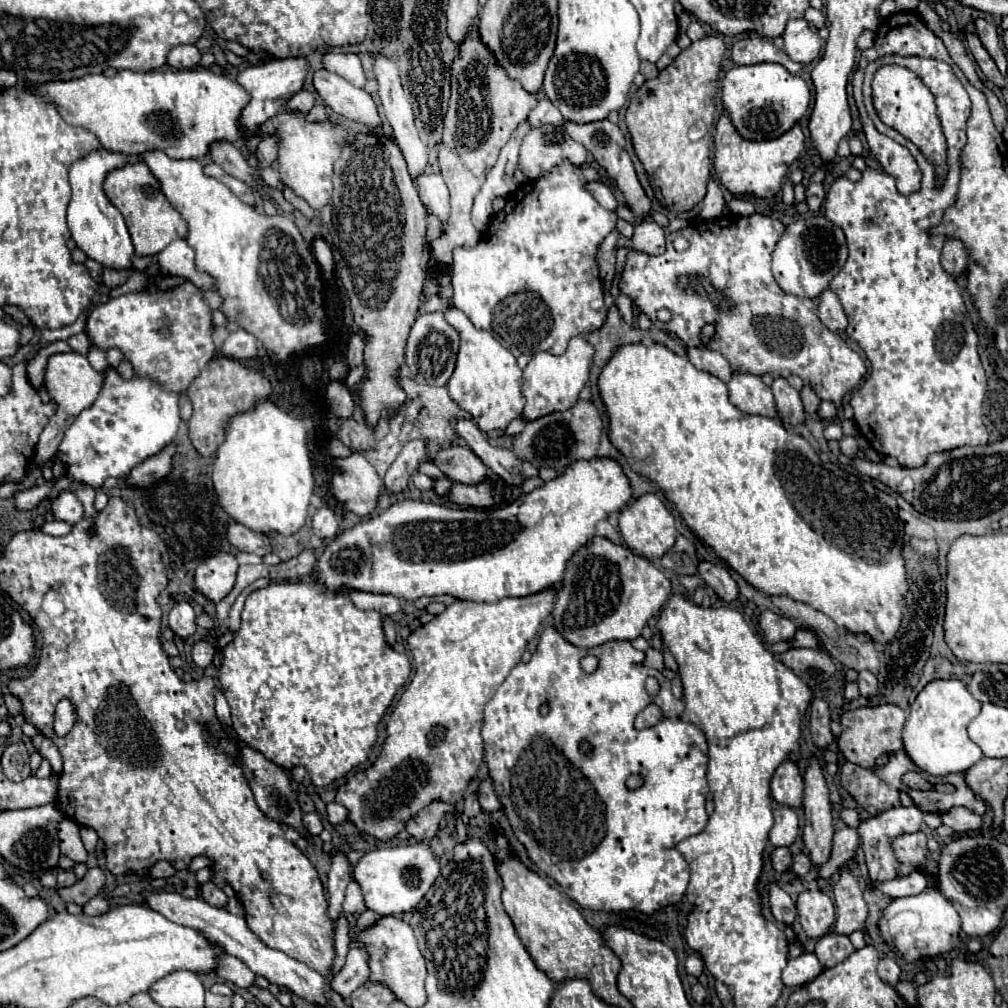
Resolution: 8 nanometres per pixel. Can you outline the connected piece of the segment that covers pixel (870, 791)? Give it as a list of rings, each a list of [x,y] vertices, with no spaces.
[[[851,762],[843,764],[841,782],[843,782],[845,790],[873,816],[881,814],[889,808],[901,806],[899,790],[889,788],[871,770],[865,770],[857,764],[851,764]]]

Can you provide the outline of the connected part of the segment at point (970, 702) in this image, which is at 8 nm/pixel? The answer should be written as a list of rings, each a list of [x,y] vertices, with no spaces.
[[[933,680],[929,682],[909,708],[909,718],[903,730],[903,744],[909,758],[931,776],[947,776],[951,772],[965,772],[983,758],[977,744],[967,736],[967,724],[979,714],[981,702],[971,696],[961,680]]]

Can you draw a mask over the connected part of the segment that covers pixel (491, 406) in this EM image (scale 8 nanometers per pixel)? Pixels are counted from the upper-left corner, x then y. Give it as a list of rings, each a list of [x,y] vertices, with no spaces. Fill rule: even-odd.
[[[449,306],[445,310],[445,318],[451,326],[455,326],[455,330],[459,330],[461,338],[455,374],[447,384],[451,398],[473,416],[479,430],[489,432],[497,428],[507,428],[507,424],[515,416],[521,416],[525,406],[525,398],[521,394],[519,384],[523,372],[517,366],[515,356],[507,348],[503,348],[491,334],[487,334],[485,330],[477,330],[461,310]]]

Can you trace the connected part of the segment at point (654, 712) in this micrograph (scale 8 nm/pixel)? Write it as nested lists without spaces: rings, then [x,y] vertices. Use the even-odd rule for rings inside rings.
[[[649,704],[645,710],[641,710],[635,718],[635,728],[637,730],[643,730],[643,728],[649,728],[649,726],[655,726],[657,722],[661,720],[659,716],[659,708],[655,704]]]

